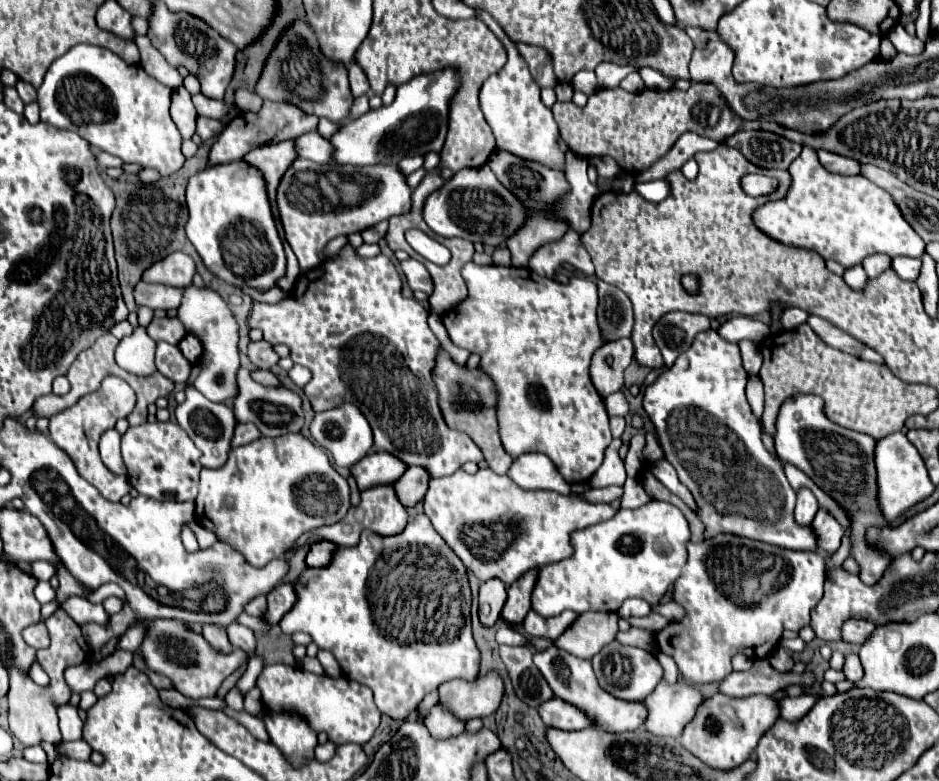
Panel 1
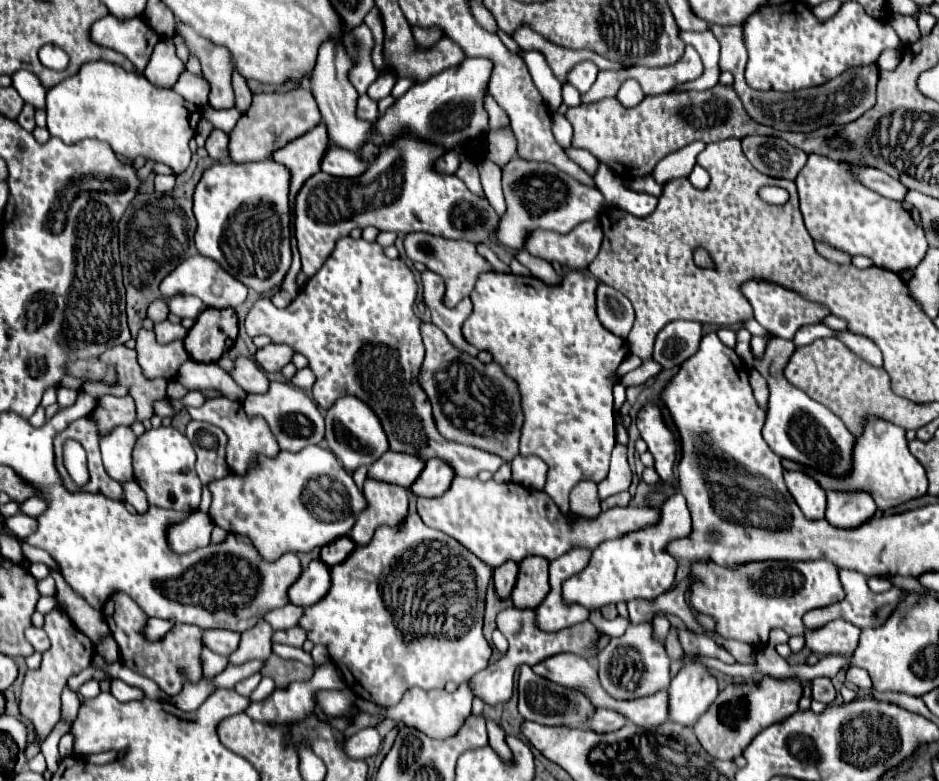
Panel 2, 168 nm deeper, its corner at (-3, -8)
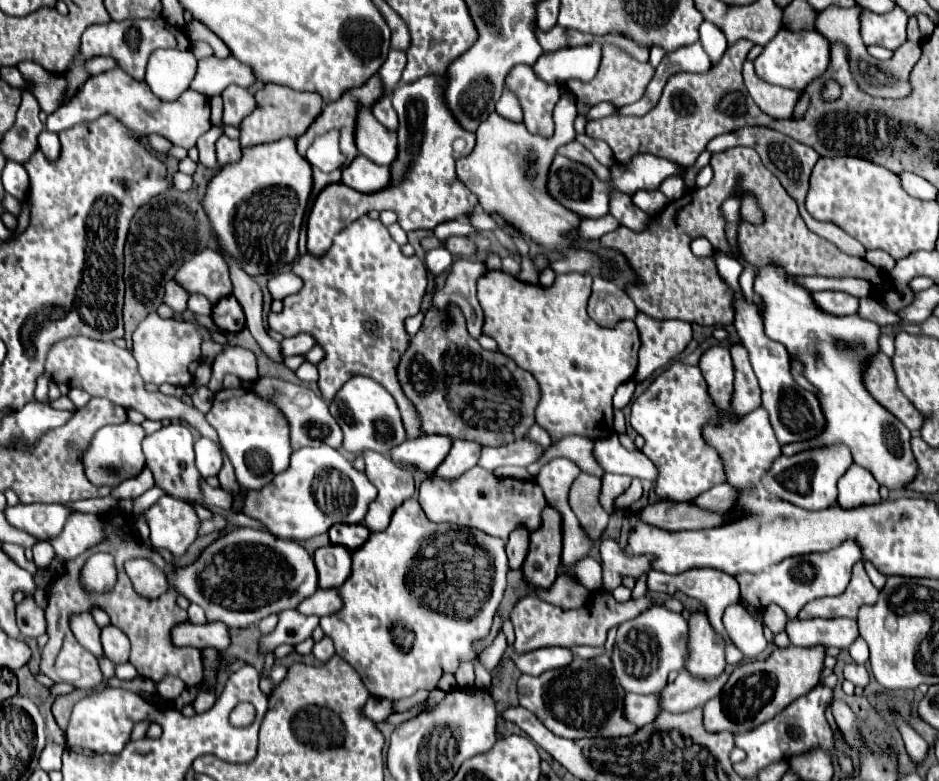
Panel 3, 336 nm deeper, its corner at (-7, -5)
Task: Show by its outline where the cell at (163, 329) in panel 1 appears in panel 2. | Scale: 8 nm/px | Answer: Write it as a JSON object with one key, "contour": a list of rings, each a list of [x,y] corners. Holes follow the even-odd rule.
{"contour":[[[164,320],[164,322],[158,322],[154,326],[154,332],[156,332],[158,342],[166,344],[166,342],[172,342],[172,340],[182,340],[188,330],[182,324],[172,324],[170,320]]]}

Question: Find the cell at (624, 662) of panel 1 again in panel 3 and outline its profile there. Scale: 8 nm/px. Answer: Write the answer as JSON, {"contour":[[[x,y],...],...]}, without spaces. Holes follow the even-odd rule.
{"contour":[[[652,605],[636,619],[630,619],[618,627],[616,645],[612,651],[612,669],[624,691],[638,695],[660,693],[666,687],[668,675],[684,667],[686,633],[688,623],[680,613],[668,611],[664,605]]]}

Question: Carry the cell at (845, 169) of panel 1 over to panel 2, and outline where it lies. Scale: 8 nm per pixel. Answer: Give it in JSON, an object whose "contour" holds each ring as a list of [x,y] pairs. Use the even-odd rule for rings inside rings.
{"contour":[[[860,168],[858,170],[858,178],[864,186],[872,188],[874,192],[892,198],[892,200],[904,200],[904,194],[908,194],[908,188],[894,180],[892,176],[888,176],[886,172],[878,170],[878,168]]]}

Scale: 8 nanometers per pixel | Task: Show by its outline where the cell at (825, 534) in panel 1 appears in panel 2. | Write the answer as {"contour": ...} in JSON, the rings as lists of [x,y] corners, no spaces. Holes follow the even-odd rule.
{"contour":[[[828,492],[826,520],[838,528],[854,528],[876,512],[876,504],[868,492]]]}

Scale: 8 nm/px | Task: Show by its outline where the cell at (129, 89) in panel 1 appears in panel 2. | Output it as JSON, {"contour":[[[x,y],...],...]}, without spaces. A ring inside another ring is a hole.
{"contour":[[[88,62],[80,68],[80,72],[72,78],[66,78],[58,86],[48,90],[46,98],[46,128],[52,136],[60,138],[64,144],[74,144],[84,138],[98,138],[112,146],[118,156],[138,158],[144,156],[148,160],[164,162],[176,170],[176,174],[184,172],[190,164],[190,148],[188,142],[196,134],[196,126],[202,118],[202,110],[176,94],[174,90],[160,90],[152,86],[144,76],[126,72],[124,68],[110,62]]]}

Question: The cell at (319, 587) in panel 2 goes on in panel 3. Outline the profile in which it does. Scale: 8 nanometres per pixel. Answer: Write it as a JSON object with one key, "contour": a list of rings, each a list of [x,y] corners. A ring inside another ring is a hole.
{"contour":[[[320,547],[314,553],[318,589],[336,589],[350,575],[350,551],[346,547]]]}

